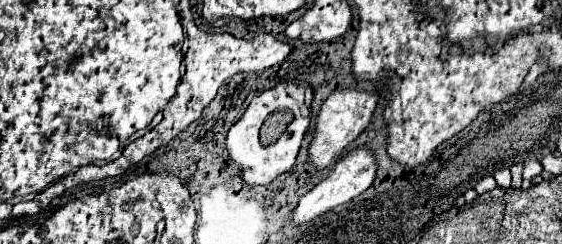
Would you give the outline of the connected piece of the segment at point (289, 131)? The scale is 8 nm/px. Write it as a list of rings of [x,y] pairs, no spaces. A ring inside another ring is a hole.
[[[288,80],[276,84],[270,90],[264,90],[250,102],[248,110],[230,128],[226,138],[226,148],[230,152],[230,158],[242,168],[244,184],[248,186],[270,184],[276,176],[288,172],[294,166],[300,144],[310,126],[312,98],[314,90],[308,82]]]

